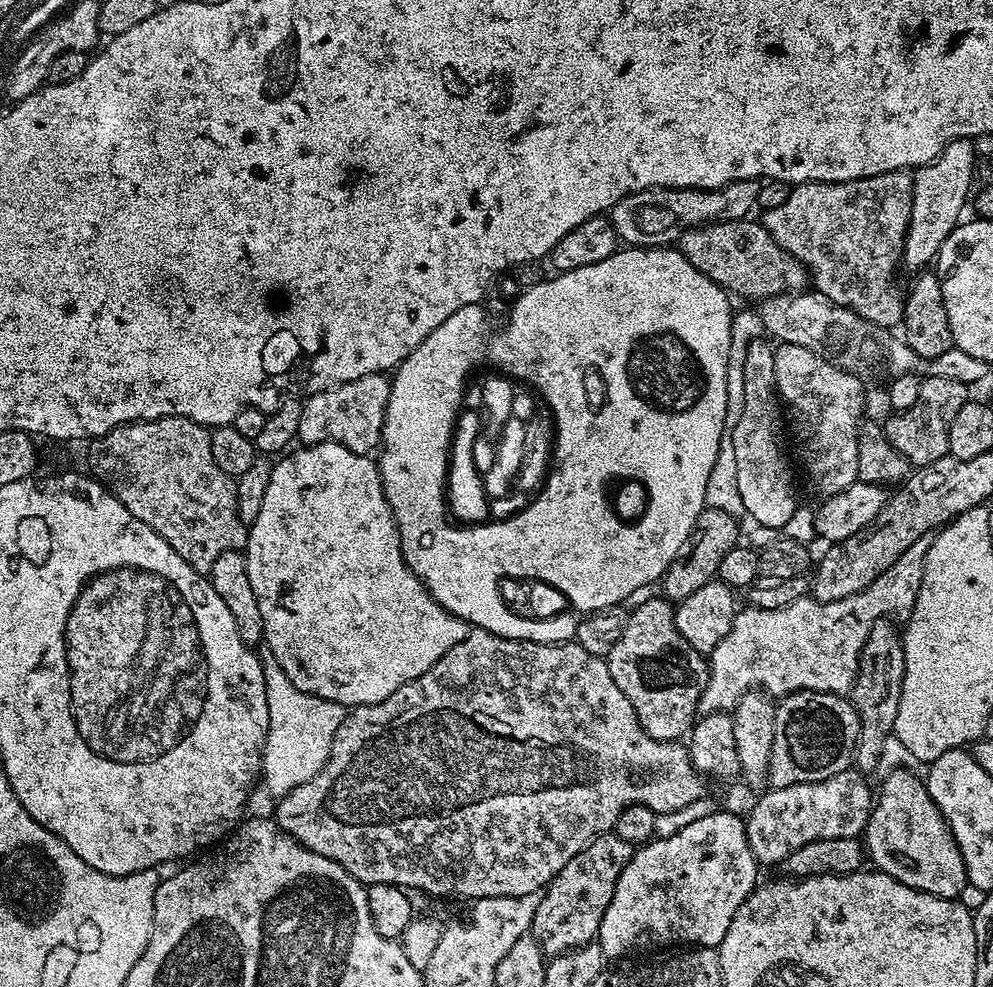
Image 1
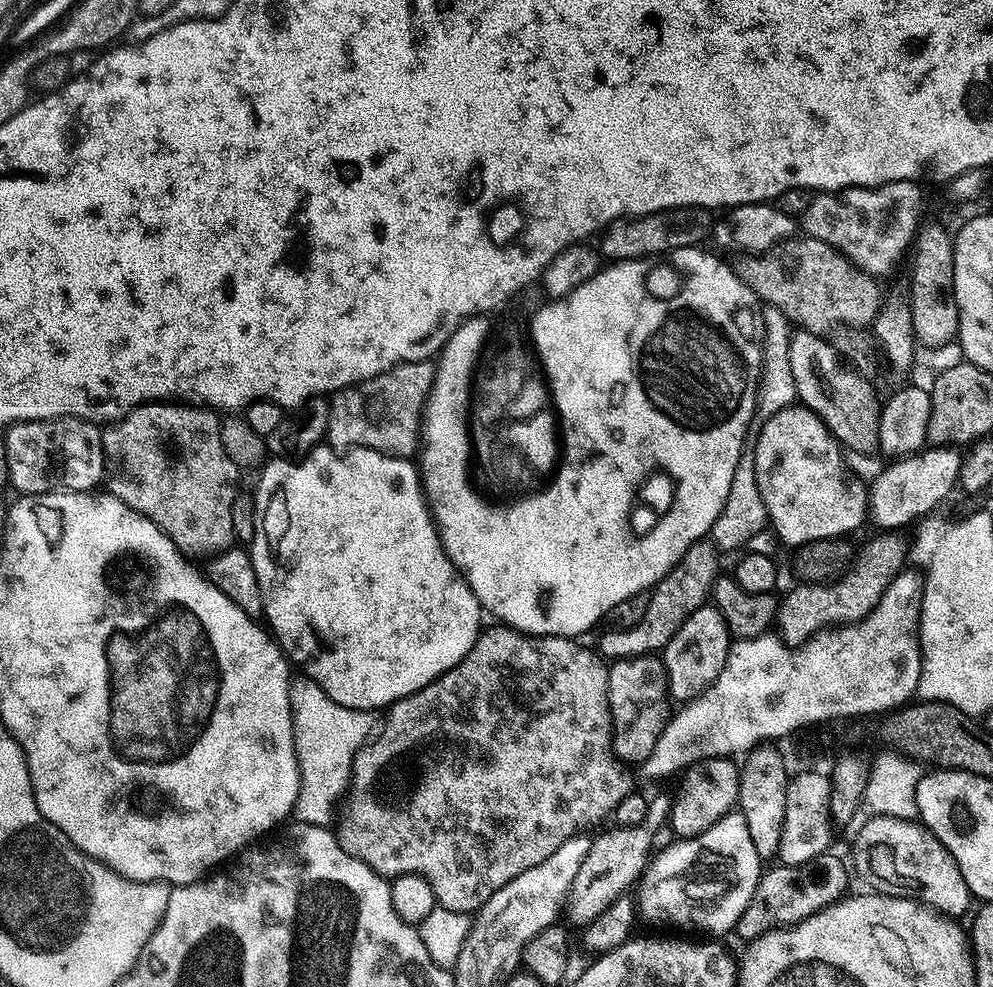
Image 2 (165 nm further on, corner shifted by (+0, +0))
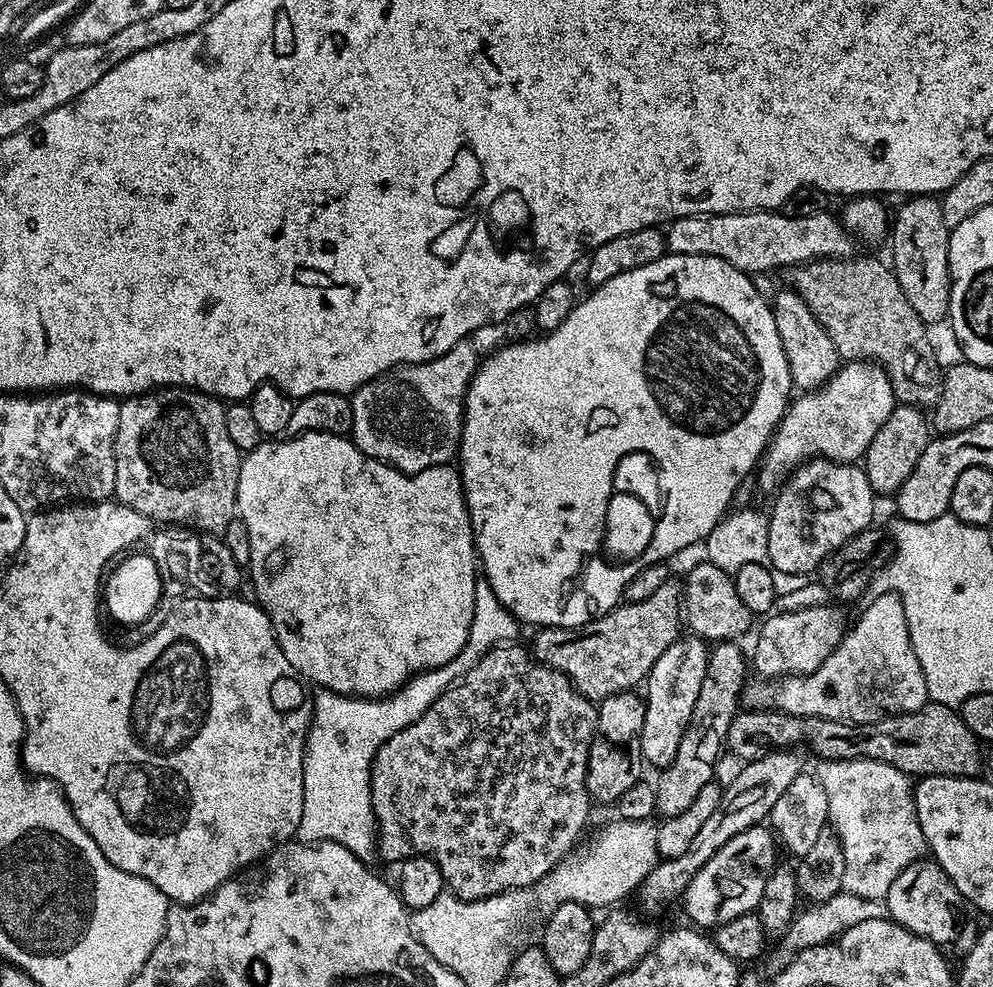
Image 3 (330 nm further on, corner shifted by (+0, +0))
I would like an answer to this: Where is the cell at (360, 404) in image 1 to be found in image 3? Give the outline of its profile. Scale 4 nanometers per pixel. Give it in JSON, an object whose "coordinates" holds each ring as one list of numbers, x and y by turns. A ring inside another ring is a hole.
{"coordinates":[[471,339,459,340,449,352,441,356,435,356,433,360,427,360,421,364,401,364,398,368,391,368,389,372,380,373,379,376,374,377,370,382,366,382,351,393,352,430,350,439,356,445,356,449,360,452,365,452,370,458,380,460,383,464,389,464,392,468,397,468,398,471,409,474,421,472,427,468,438,468,442,464,452,464,458,456,460,431,464,425,464,396,468,392,468,384,472,381,472,376,476,373,478,367,478,355,476,356,476,348,472,343]]}

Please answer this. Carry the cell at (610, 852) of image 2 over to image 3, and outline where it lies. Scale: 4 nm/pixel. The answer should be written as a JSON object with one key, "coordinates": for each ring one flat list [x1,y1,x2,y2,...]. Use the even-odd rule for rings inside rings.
{"coordinates":[[736,642,711,645,706,662,706,678,702,678,698,702,694,702,694,714,690,714,686,734,682,734,682,742,678,742,678,754,674,754,674,762,670,762,670,766,663,769,657,775,660,777,654,780,656,812,661,817,682,814,682,810,687,810,694,803,694,798,698,798,698,790,713,783,712,764,708,760,718,759,720,748,722,752,725,747,728,727,741,707,742,693,746,688,746,679,744,680,746,652,743,652,740,646]]}

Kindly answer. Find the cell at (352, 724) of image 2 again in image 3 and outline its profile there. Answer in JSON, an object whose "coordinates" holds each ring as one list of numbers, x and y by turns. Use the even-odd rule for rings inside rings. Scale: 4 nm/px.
{"coordinates":[[485,580,477,581,475,586,474,618,470,622,470,634,466,638,466,646,450,662,437,668,429,668,406,681,391,696,383,698,357,698,343,696,328,688,317,687,316,693,310,696,312,701,312,724,308,727,308,740,304,744,304,777,302,778,302,818,298,822,295,839,301,844,321,844,334,842,346,846,350,854,368,862,377,851,376,847,376,815,372,805,372,763,378,750,398,730,418,722,426,710,442,695,451,684,455,684,461,676,466,675,491,648,517,639,517,617,512,615,502,602,498,601,492,587]]}

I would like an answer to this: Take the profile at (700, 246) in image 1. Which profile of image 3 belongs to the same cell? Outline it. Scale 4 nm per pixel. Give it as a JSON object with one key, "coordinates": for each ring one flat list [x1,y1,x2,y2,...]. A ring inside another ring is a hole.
{"coordinates":[[859,254,847,258,808,260,804,264,791,265,783,276,783,283,804,299,806,306,810,306,810,314,814,314,814,318,818,318,826,334,830,334,830,342,834,342,841,361,871,360,881,365,884,373,890,378,892,389,900,404,935,405,936,399,940,396,942,368,937,363,929,329,922,322,922,318,914,314,914,306,906,302,906,294,902,294,898,278,885,261,883,264,872,256]]}

